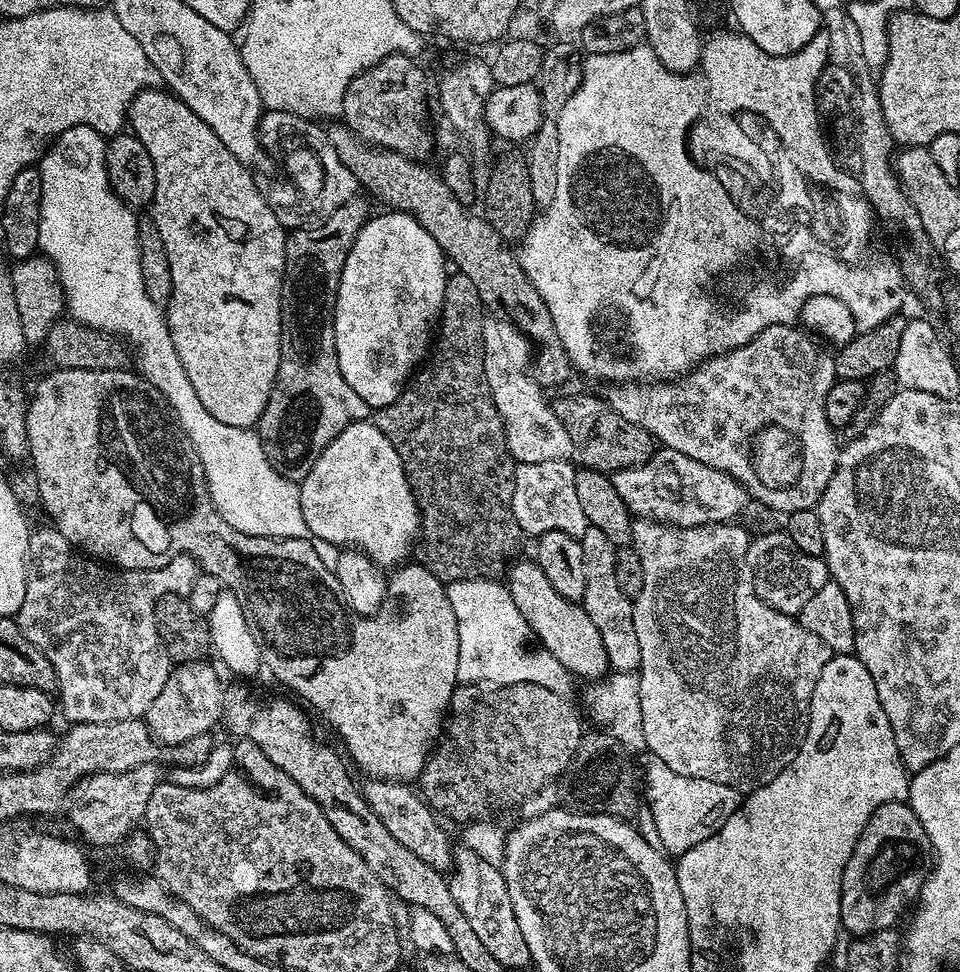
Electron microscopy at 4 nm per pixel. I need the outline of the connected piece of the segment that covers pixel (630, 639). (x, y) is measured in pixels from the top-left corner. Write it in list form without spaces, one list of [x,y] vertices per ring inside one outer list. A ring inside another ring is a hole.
[[[591,526],[578,539],[586,558],[586,594],[582,603],[586,614],[590,614],[590,622],[594,622],[594,626],[598,626],[598,634],[602,634],[609,669],[612,672],[635,673],[640,666],[640,651],[638,633],[634,631],[634,600],[618,586],[615,574],[617,547],[610,542],[610,538],[606,538],[606,534],[602,534],[602,530]]]

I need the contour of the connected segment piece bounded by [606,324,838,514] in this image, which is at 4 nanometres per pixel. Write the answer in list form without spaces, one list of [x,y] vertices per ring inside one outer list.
[[[775,324],[766,330],[759,332],[748,344],[742,344],[725,352],[722,356],[709,356],[707,360],[697,363],[691,372],[683,378],[673,379],[671,382],[620,382],[606,393],[608,405],[626,422],[634,422],[642,430],[652,435],[653,441],[659,442],[663,447],[670,450],[678,450],[678,454],[686,454],[706,466],[710,466],[719,472],[725,472],[727,476],[735,478],[742,487],[746,489],[753,501],[761,500],[768,508],[776,512],[787,514],[815,508],[820,503],[822,494],[830,482],[830,478],[836,469],[836,457],[838,455],[837,433],[826,422],[826,394],[830,394],[830,386],[836,384],[836,362],[831,355],[827,356],[813,337],[807,331],[799,332],[792,324]]]

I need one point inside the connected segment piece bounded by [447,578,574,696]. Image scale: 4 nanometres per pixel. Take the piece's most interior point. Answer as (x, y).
(495, 647)

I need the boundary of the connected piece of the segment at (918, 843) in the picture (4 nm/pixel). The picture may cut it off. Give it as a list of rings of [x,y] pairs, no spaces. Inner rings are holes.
[[[899,799],[886,802],[870,814],[842,874],[840,887],[840,926],[852,938],[867,938],[874,932],[888,932],[899,922],[907,910],[908,904],[915,905],[920,898],[924,881],[928,879],[930,861],[934,853],[932,843],[911,804]]]

